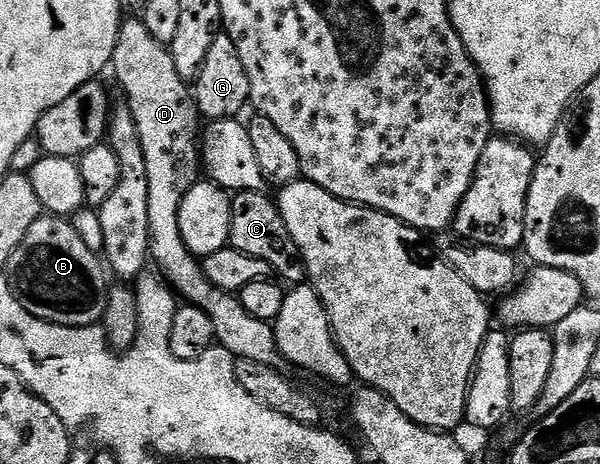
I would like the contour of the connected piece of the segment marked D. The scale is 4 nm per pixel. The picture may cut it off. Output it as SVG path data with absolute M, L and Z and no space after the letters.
M130 17L123 21L116 36L110 66L114 70L115 80L126 93L124 102L130 107L132 120L136 120L140 148L144 148L144 168L148 168L149 257L153 265L155 262L159 266L157 269L167 287L183 303L208 314L217 345L223 346L235 359L256 360L256 364L282 370L284 359L277 348L273 325L256 320L256 316L248 316L238 297L216 288L204 276L201 261L184 244L184 236L180 236L180 204L186 193L200 180L198 106L187 79L182 78L180 72L176 72L176 64L172 64L167 43L156 40L141 17Z

